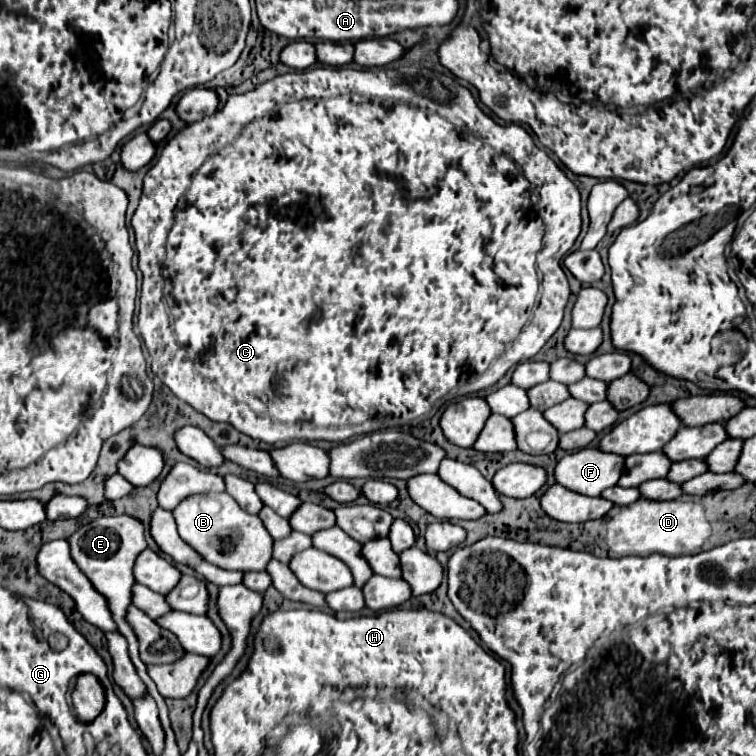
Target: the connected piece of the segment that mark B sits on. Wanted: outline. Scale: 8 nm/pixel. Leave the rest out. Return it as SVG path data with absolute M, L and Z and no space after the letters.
M193 494L171 512L177 524L179 536L193 548L205 562L225 568L225 570L241 570L241 572L261 572L271 560L273 538L265 530L259 516L247 514L239 508L239 504L227 494Z

